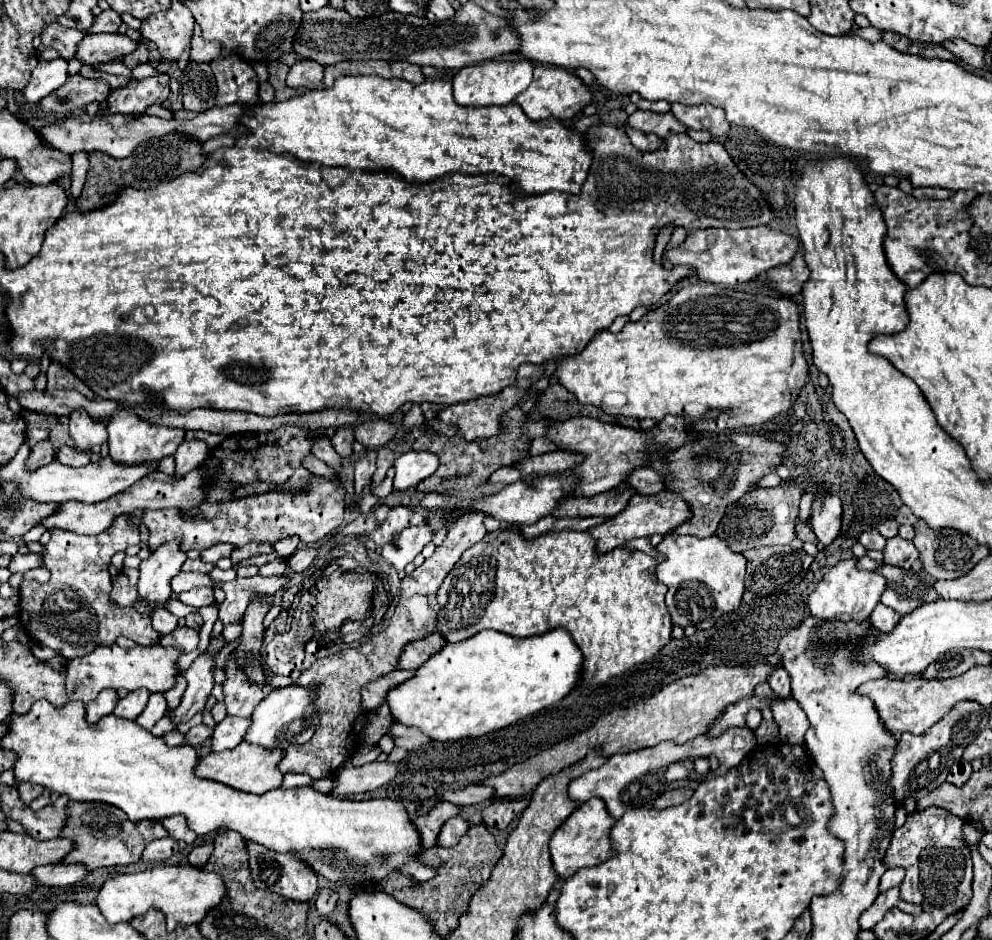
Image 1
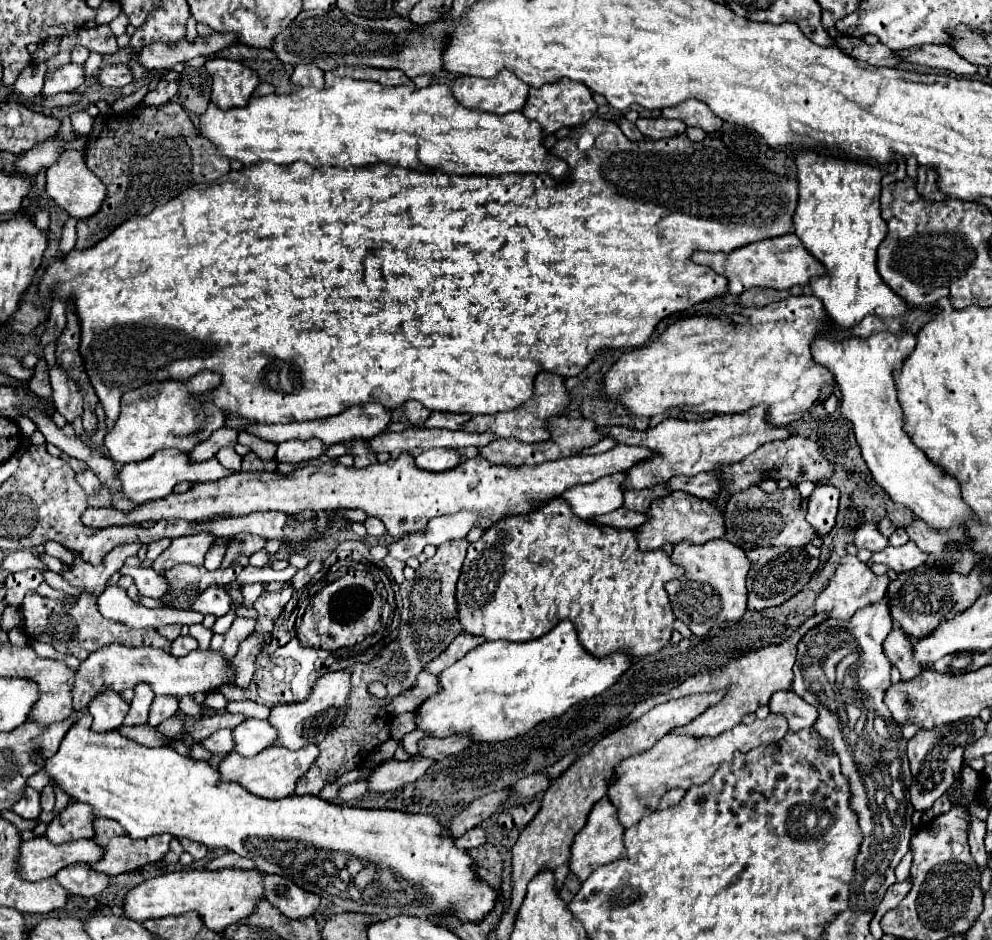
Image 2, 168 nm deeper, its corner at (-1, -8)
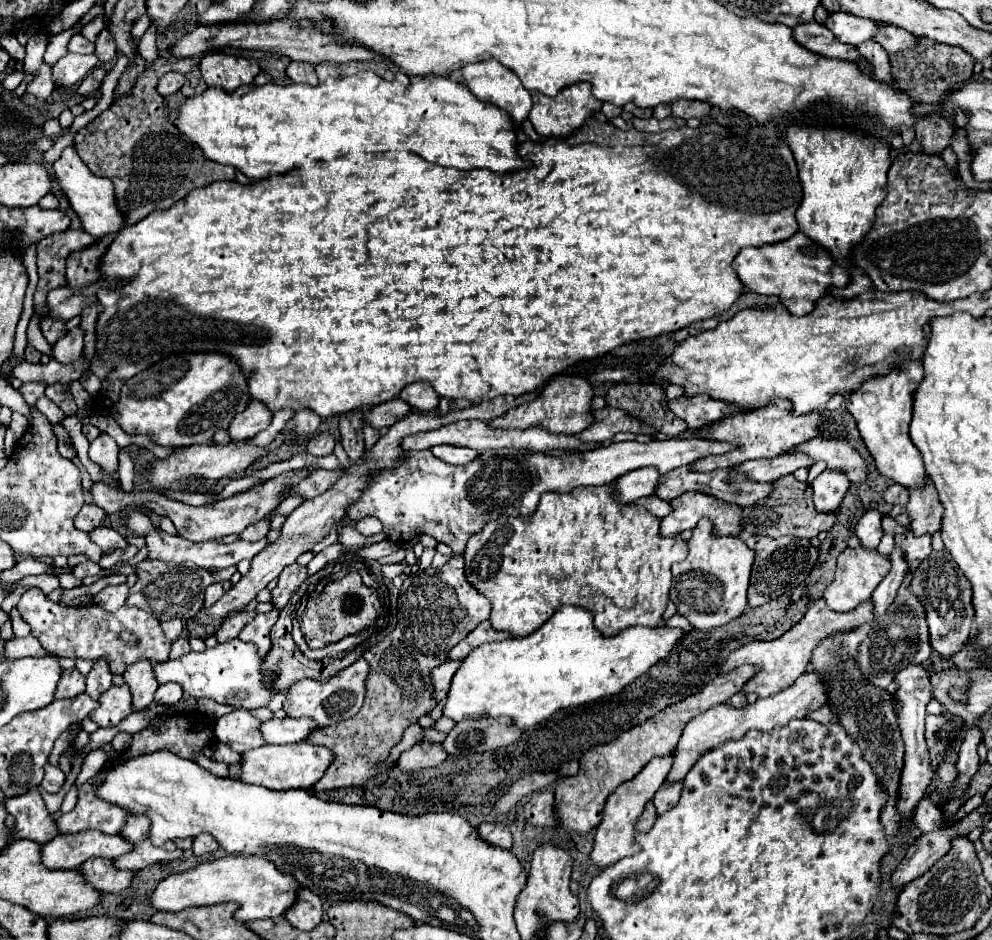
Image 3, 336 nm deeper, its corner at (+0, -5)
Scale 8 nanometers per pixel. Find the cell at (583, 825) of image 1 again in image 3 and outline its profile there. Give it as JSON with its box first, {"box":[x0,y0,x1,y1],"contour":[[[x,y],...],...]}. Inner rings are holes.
{"box":[589,756,671,868],"contour":[[[671,756],[655,758],[635,778],[617,786],[617,790],[605,800],[603,820],[595,828],[595,846],[589,854],[589,858],[595,866],[605,868],[605,866],[611,866],[611,864],[619,862],[621,858],[627,858],[627,856],[633,856],[635,852],[639,852],[639,846],[635,844],[635,820],[639,818],[639,812],[643,812],[645,802],[651,800],[653,794],[661,788],[669,768],[671,768]]]}

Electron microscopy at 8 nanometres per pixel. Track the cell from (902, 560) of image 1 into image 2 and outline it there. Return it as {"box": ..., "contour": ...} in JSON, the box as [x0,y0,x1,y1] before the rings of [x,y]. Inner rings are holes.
{"box":[872,541,928,573],"contour":[[[908,541],[902,547],[886,547],[878,553],[872,555],[874,563],[884,563],[890,569],[894,569],[896,573],[904,573],[904,571],[912,571],[914,567],[922,565],[928,559],[926,553],[922,553],[914,541]]]}

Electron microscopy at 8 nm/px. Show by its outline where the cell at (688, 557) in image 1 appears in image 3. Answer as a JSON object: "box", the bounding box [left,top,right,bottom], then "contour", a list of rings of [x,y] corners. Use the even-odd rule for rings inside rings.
{"box":[671,518,755,630],"contour":[[[701,518],[693,530],[691,540],[687,542],[687,558],[671,568],[671,602],[695,630],[711,630],[715,626],[723,626],[733,618],[739,618],[747,608],[747,586],[755,554],[745,546],[741,538],[715,538],[711,532],[713,524],[707,518]]]}

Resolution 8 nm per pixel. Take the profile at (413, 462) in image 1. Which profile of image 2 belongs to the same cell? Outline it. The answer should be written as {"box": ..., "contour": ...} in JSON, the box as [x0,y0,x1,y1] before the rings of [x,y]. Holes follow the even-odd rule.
{"box":[416,449,462,471],"contour":[[[428,449],[416,457],[416,465],[428,471],[446,471],[462,461],[456,449]]]}

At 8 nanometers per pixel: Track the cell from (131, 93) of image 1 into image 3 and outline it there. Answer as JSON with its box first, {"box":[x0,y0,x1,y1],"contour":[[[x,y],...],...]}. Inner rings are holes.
{"box":[157,72,185,96],"contour":[[[167,72],[167,74],[159,80],[159,84],[157,84],[157,92],[159,92],[161,96],[175,94],[177,90],[181,90],[183,82],[185,82],[183,74],[179,74],[179,72]]]}

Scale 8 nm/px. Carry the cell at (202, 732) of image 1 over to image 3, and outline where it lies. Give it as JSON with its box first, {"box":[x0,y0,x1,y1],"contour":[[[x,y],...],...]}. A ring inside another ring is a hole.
{"box":[215,708,263,752],"contour":[[[239,708],[231,714],[225,714],[215,724],[215,740],[219,744],[227,744],[235,752],[245,752],[257,746],[263,746],[263,738],[259,736],[259,720],[253,718],[245,708]]]}

